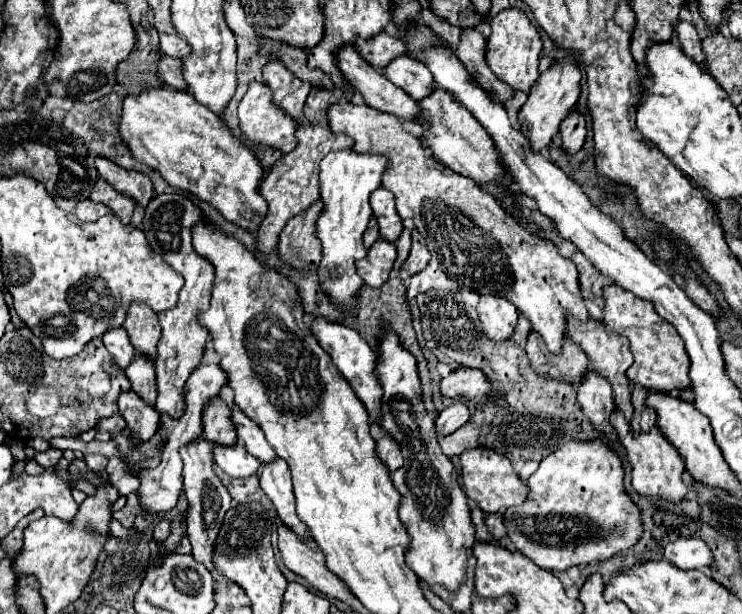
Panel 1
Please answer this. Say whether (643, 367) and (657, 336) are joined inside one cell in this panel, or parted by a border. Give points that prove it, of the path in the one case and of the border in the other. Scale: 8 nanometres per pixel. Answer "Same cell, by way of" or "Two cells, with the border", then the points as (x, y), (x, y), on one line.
Same cell, by way of (643, 348)

